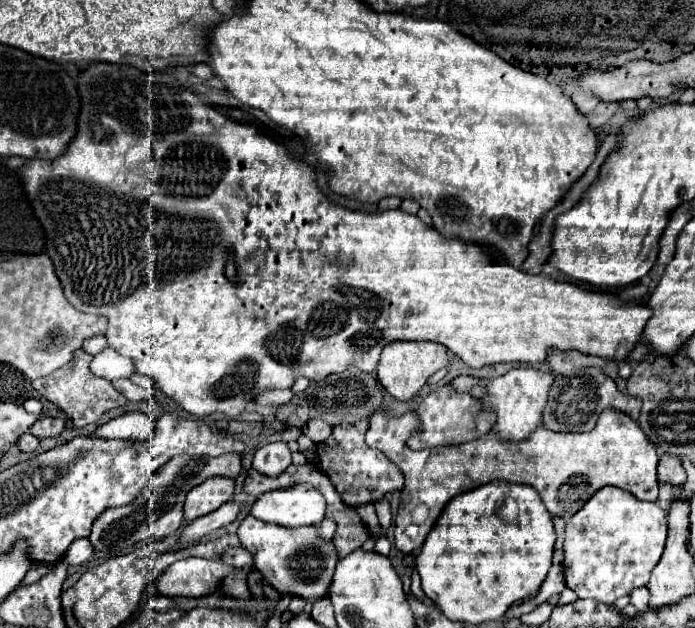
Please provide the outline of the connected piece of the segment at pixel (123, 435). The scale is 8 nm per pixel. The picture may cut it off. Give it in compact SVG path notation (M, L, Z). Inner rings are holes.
M125 413L119 415L105 425L99 425L95 435L105 439L127 439L127 441L141 441L145 443L151 439L155 431L155 421L145 413Z

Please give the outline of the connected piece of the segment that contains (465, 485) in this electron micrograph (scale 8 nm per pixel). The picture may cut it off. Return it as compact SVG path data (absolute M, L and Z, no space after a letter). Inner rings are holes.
M603 411L603 415L599 415L599 423L589 433L555 433L555 431L547 431L545 427L539 427L527 439L517 441L517 443L501 441L499 435L487 433L465 445L427 447L421 451L413 451L401 443L401 421L403 421L403 417L387 417L383 413L375 413L371 417L371 423L367 430L367 445L383 451L387 455L387 459L391 459L391 463L395 463L403 473L405 483L401 489L399 513L395 517L395 547L403 553L419 551L419 547L427 539L427 533L433 529L437 517L441 515L443 507L455 495L471 491L489 481L531 485L543 499L547 511L553 517L563 517L563 519L573 517L591 499L591 495L605 485L621 487L621 489L633 493L641 501L657 501L657 491L659 491L657 461L659 461L659 457L657 457L655 445L643 435L643 429L629 415L623 415L619 411Z

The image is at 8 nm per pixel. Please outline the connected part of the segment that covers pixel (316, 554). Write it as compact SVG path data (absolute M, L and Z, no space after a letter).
M247 515L243 523L237 529L241 545L251 553L255 569L259 569L265 577L265 581L275 587L281 595L297 595L305 601L319 601L327 597L329 585L333 581L335 565L339 563L339 553L333 545L333 541L325 541L317 527L299 527L299 529L287 529L279 527L275 523L265 523L261 519L253 519Z

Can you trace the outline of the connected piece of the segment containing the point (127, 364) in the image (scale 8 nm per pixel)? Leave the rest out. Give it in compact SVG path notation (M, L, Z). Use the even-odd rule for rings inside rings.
M107 347L105 351L101 351L99 355L93 357L91 371L97 377L113 381L113 379L127 379L127 377L131 377L135 373L135 365L131 363L131 359L115 353L111 347Z

